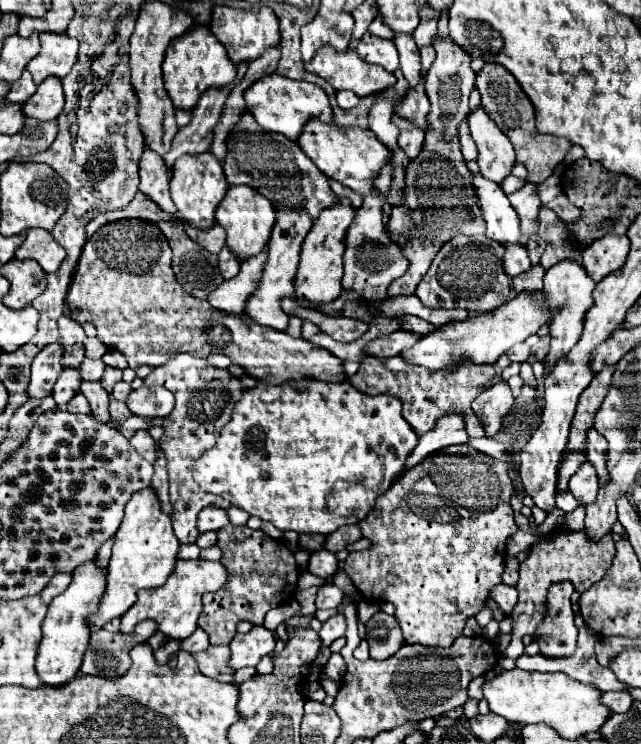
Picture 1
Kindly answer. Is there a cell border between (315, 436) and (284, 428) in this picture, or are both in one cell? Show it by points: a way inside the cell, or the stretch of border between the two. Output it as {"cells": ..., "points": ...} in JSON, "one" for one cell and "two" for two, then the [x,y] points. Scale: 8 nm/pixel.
{"cells":"one","points":[[320,432],[306,408]]}

